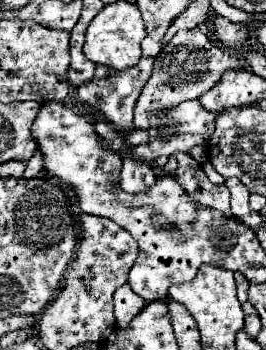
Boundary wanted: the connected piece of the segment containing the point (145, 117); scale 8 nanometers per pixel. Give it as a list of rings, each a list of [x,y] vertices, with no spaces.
[[[195,27],[189,31],[177,31],[169,43],[163,45],[159,57],[155,57],[153,73],[141,91],[135,105],[135,127],[147,131],[153,115],[161,113],[161,109],[173,109],[185,99],[199,99],[205,95],[217,81],[221,81],[225,71],[241,71],[241,61],[229,51],[205,43],[205,35]]]

